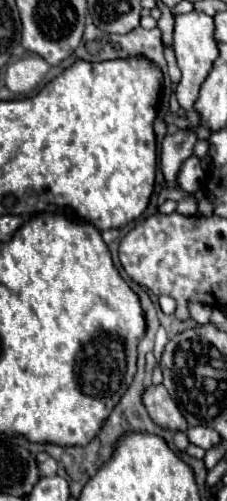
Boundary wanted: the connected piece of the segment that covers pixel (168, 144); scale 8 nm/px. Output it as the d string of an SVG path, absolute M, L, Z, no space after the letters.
M177 132L173 136L165 136L161 144L161 170L171 188L177 186L175 178L181 164L193 154L193 146L197 136L193 132Z

